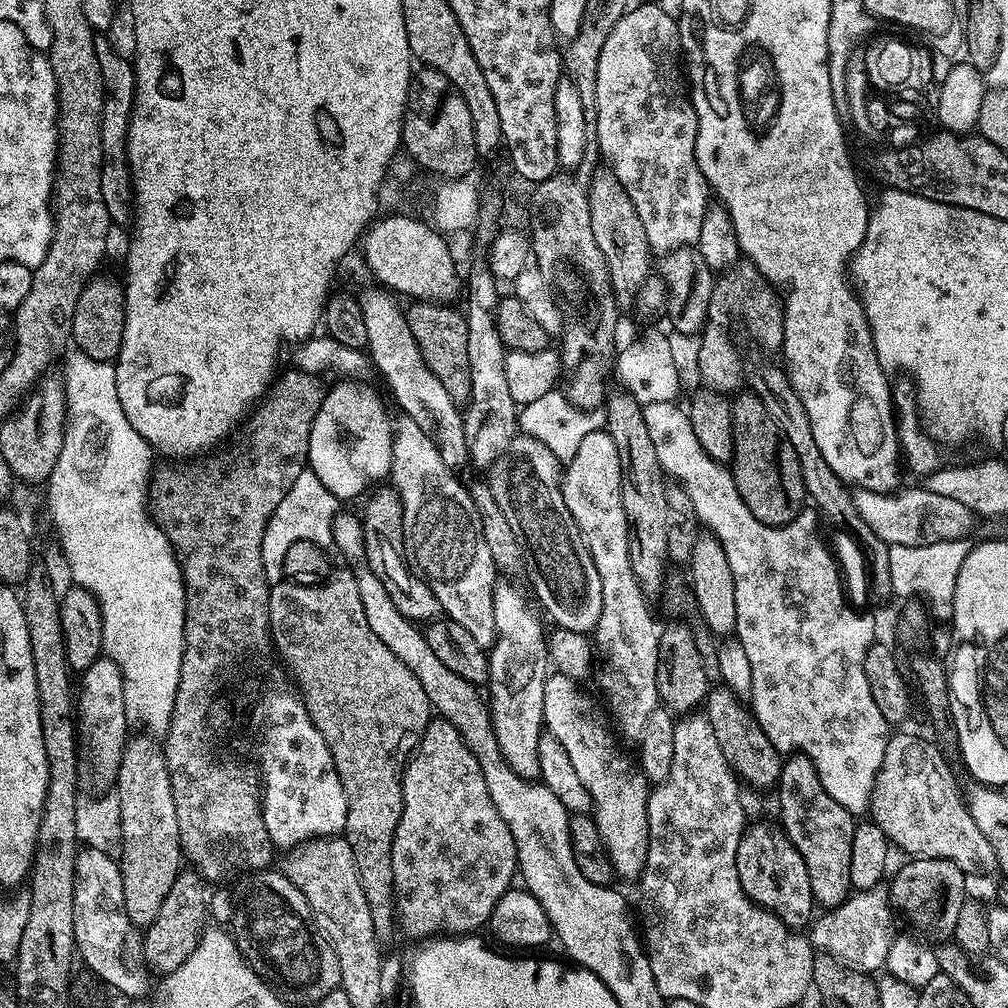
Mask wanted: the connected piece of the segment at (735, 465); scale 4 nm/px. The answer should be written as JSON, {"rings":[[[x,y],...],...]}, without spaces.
{"rings":[[[748,390],[739,396],[732,400],[734,454],[730,461],[730,471],[738,486],[738,494],[742,494],[742,502],[746,502],[750,514],[754,514],[758,522],[773,526],[788,524],[806,508],[798,454],[794,454],[794,446],[790,446],[790,442],[774,422],[770,410],[766,410],[755,391]]]}

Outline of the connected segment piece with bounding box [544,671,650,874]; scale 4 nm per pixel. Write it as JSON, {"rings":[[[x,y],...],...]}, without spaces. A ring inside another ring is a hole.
{"rings":[[[553,671],[546,678],[544,687],[544,727],[554,739],[566,750],[570,757],[574,771],[582,786],[592,798],[594,819],[598,826],[598,834],[602,834],[602,842],[608,850],[608,856],[612,859],[613,867],[617,873],[633,872],[639,874],[644,871],[646,854],[648,853],[648,793],[650,785],[643,772],[635,763],[632,764],[626,757],[620,756],[620,748],[616,745],[617,737],[608,733],[596,704],[580,689],[581,685],[570,677],[564,676],[558,671]]]}

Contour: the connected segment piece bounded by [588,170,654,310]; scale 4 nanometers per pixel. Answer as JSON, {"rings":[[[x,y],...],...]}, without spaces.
{"rings":[[[607,170],[597,171],[592,177],[592,185],[588,187],[590,202],[590,226],[594,229],[594,238],[598,241],[598,250],[602,250],[602,258],[606,258],[606,266],[610,270],[610,286],[621,309],[628,310],[637,303],[639,291],[643,283],[653,271],[652,247],[646,242],[646,229],[638,219],[630,196]]]}

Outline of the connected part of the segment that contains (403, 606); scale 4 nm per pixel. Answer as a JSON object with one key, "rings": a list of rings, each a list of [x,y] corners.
{"rings":[[[391,486],[377,487],[372,497],[368,500],[368,505],[362,513],[362,525],[364,528],[364,559],[368,565],[368,569],[376,575],[378,582],[382,582],[382,586],[386,586],[386,594],[390,594],[390,599],[394,602],[394,606],[398,606],[398,611],[408,620],[413,622],[421,622],[420,620],[432,620],[428,622],[436,622],[441,619],[440,603],[438,598],[434,598],[434,594],[430,590],[430,586],[425,584],[419,576],[415,575],[411,568],[408,567],[404,558],[404,531],[402,530],[402,508],[400,506],[400,496],[397,495],[395,488]]]}

